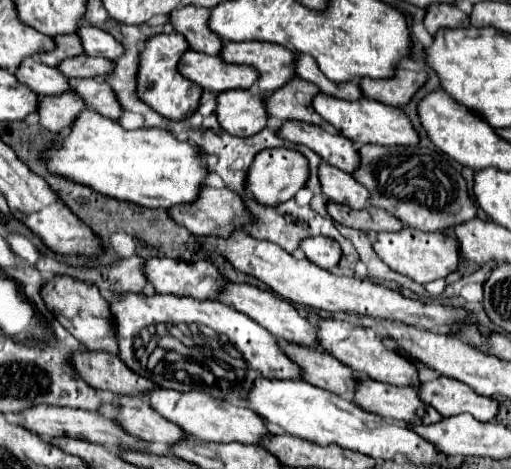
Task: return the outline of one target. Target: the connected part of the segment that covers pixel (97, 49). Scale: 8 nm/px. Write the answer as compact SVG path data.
M79 25L77 35L81 37L81 45L87 55L91 57L105 57L105 59L115 59L123 53L123 47L103 29L97 29L93 25Z

